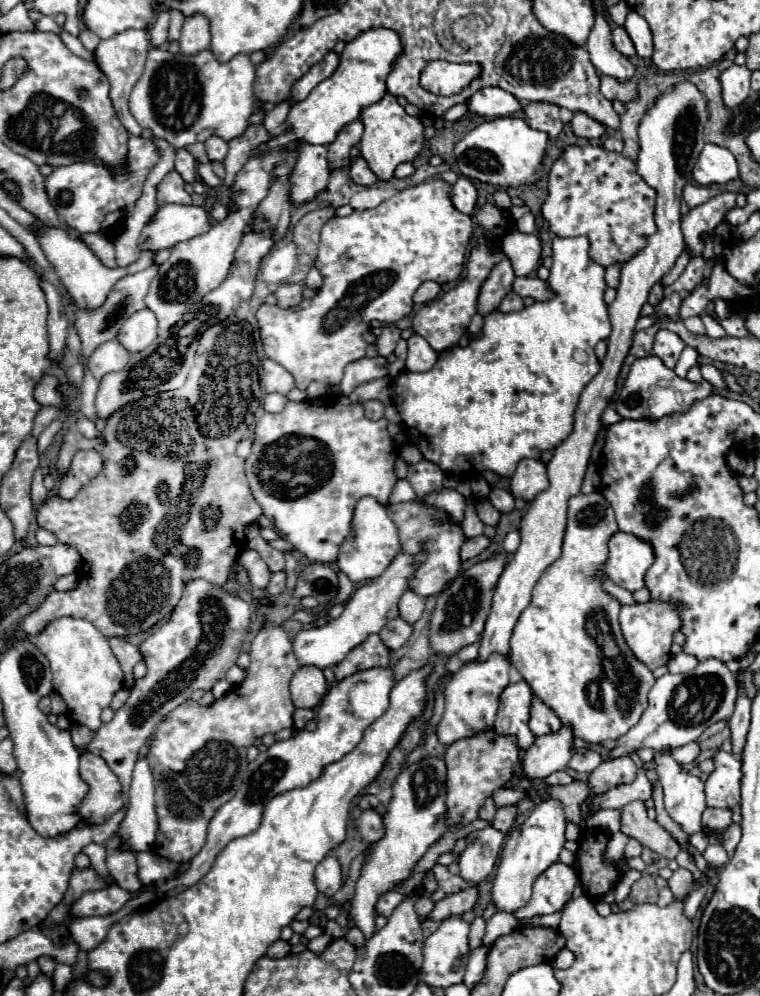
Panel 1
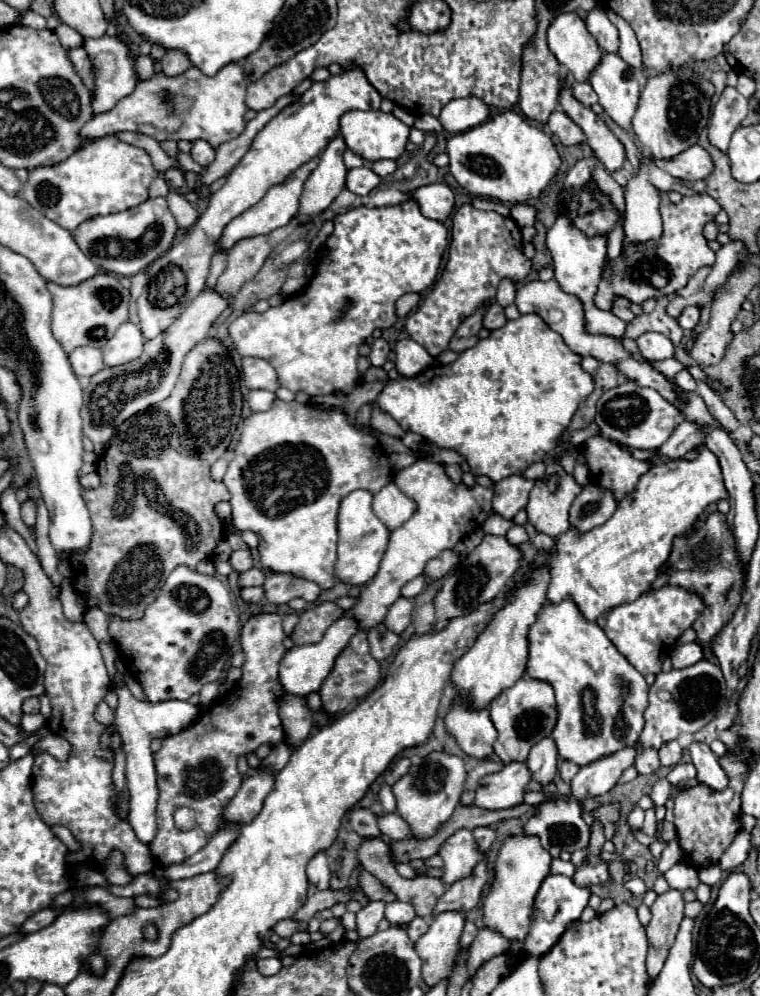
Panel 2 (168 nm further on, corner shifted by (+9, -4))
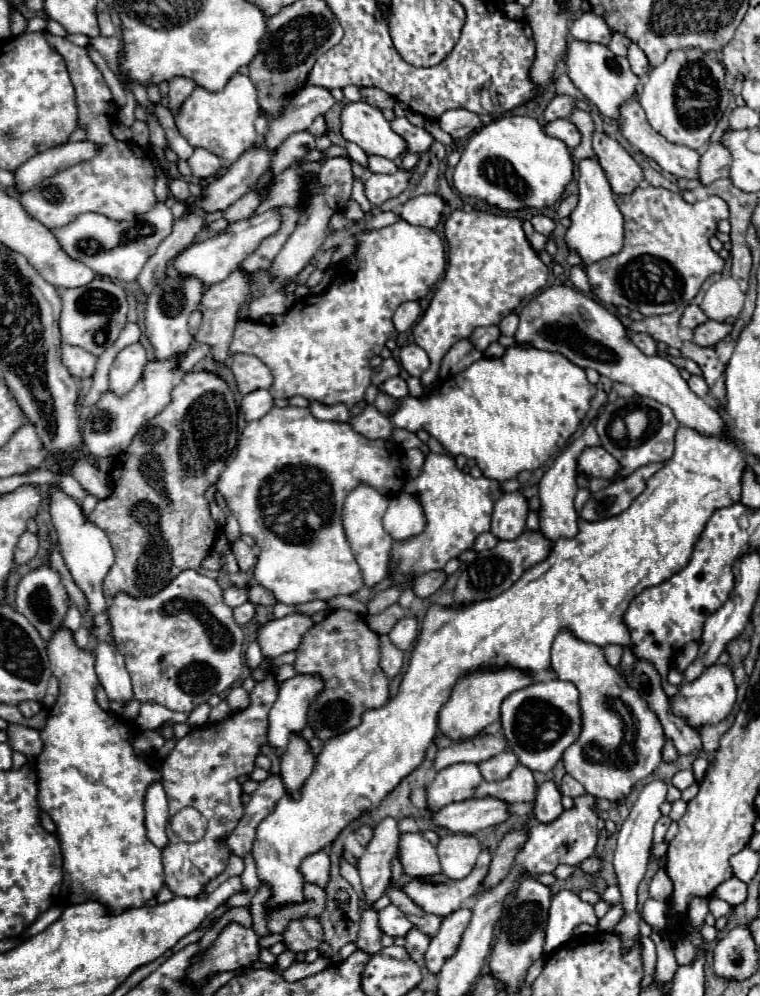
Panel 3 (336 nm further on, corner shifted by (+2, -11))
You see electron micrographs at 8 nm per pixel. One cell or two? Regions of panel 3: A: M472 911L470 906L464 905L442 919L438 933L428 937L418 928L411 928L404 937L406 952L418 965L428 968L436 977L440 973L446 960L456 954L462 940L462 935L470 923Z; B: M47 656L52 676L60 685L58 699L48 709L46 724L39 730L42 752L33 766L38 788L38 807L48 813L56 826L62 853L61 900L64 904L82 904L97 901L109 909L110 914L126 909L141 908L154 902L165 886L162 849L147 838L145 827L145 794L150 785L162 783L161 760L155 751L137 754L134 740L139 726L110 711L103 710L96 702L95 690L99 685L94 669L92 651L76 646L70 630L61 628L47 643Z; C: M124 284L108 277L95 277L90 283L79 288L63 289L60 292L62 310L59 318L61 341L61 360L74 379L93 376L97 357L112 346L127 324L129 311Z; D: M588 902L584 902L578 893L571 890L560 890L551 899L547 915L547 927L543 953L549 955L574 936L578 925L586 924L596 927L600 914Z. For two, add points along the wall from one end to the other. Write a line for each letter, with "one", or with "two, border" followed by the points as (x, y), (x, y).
A: two, border (431, 937), (423, 956), (423, 966)
B: one
C: two, border (63, 343), (83, 347), (96, 357)
D: one

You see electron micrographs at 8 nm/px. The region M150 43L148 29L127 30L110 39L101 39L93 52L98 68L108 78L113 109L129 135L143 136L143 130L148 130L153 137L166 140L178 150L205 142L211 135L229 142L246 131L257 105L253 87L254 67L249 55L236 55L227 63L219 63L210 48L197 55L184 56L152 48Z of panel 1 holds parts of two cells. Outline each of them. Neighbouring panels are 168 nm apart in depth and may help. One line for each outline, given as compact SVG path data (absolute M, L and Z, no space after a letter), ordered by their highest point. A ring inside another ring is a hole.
M148 29L127 30L110 39L101 39L93 52L98 68L108 78L109 97L113 109L115 109L118 119L120 119L122 126L126 128L129 135L135 135L135 137L143 136L143 128L129 112L128 102L134 85L140 80L145 69L147 55L152 48L150 43Z
M151 48L145 69L129 97L129 112L143 130L148 130L157 139L166 140L174 150L205 142L211 135L229 142L246 131L250 116L255 112L257 103L253 85L254 67L249 55L236 55L227 63L219 63L210 48L191 56Z

